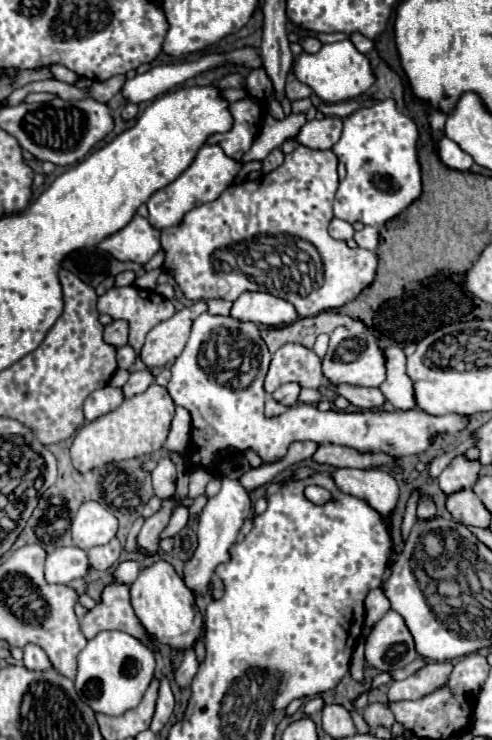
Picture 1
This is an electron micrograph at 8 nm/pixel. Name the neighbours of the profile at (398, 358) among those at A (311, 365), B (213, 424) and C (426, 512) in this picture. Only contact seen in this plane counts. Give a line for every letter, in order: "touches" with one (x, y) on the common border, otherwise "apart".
A: apart
B: touches (406, 410)
C: apart

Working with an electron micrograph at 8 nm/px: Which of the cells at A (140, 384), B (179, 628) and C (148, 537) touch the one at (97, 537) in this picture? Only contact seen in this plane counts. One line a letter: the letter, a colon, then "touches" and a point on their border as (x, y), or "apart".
A: apart
B: apart
C: apart

